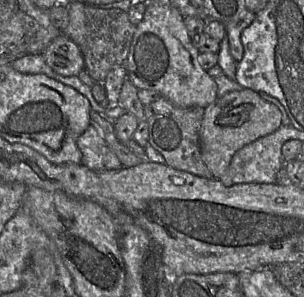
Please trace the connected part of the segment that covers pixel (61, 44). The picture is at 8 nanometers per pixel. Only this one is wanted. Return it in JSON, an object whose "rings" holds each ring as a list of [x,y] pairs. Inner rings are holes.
{"rings":[[[64,34],[55,38],[43,52],[48,66],[64,77],[78,76],[85,70],[80,48]]]}

